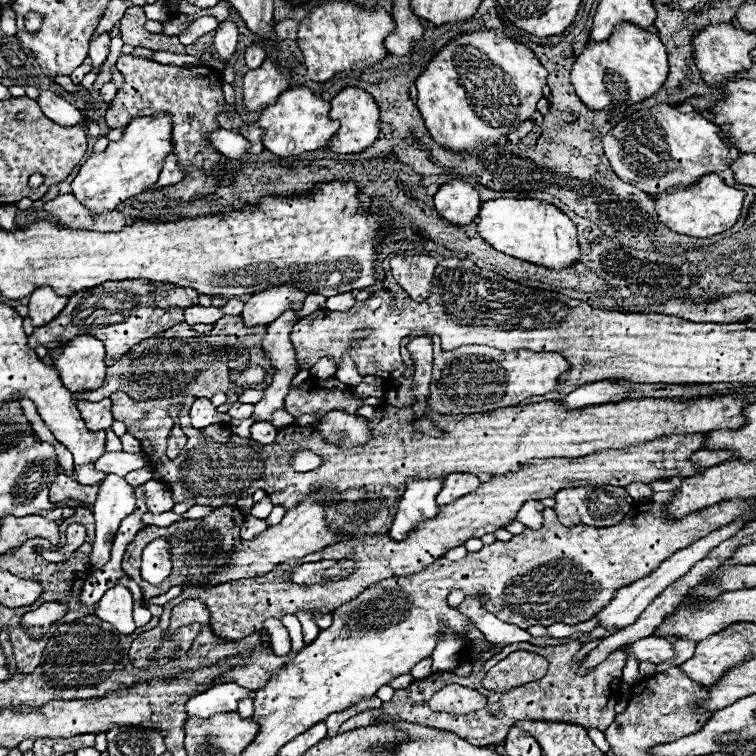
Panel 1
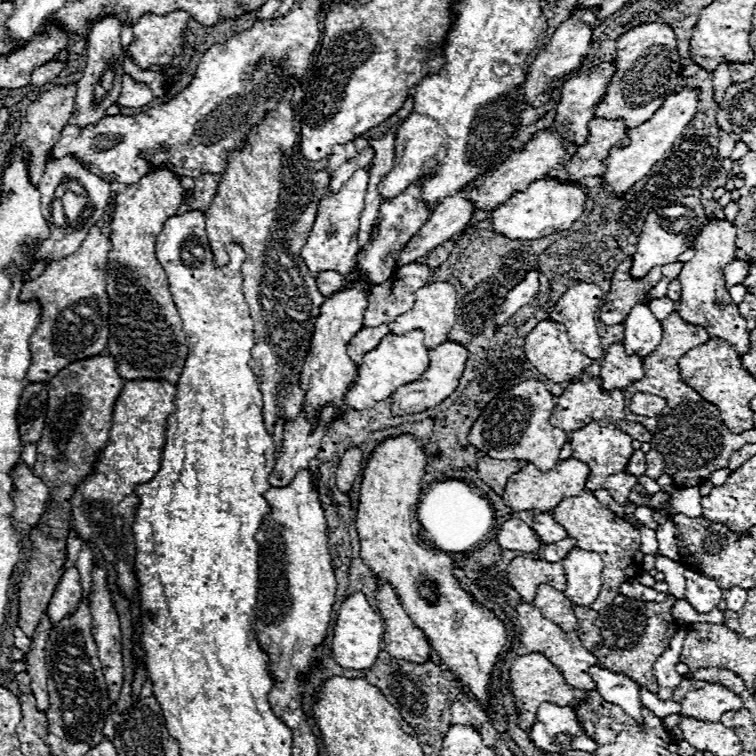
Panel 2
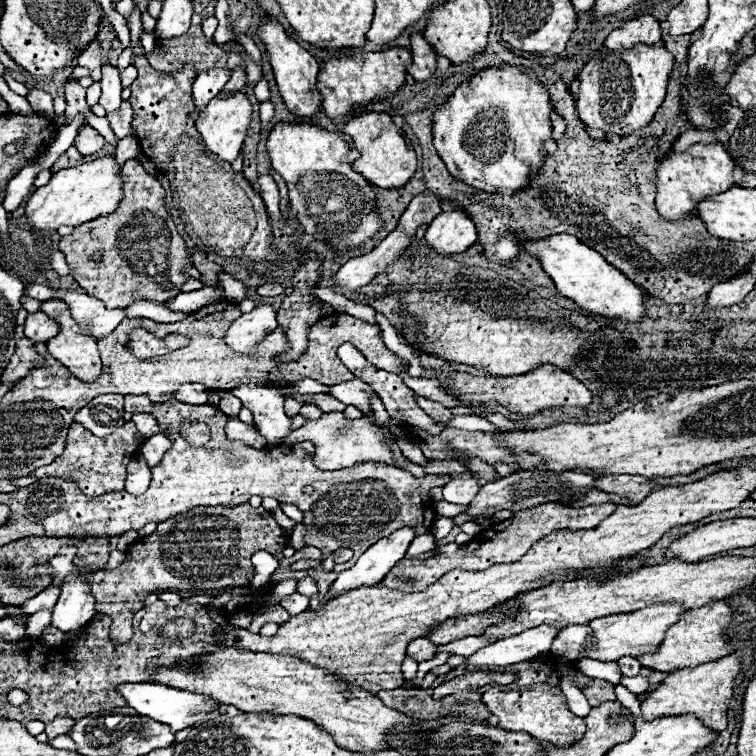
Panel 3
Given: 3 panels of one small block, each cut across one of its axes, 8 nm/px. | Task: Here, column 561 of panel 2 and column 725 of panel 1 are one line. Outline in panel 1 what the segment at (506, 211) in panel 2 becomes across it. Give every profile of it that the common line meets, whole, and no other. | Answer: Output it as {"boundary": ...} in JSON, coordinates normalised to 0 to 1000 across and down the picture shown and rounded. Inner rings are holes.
{"boundary":[[[939,230],[910,249],[886,249],[881,254],[873,254],[865,259],[865,265],[873,294],[881,296],[886,304],[921,315],[934,315],[952,310],[976,294],[981,283],[984,259],[987,254],[963,246],[950,230]]]}

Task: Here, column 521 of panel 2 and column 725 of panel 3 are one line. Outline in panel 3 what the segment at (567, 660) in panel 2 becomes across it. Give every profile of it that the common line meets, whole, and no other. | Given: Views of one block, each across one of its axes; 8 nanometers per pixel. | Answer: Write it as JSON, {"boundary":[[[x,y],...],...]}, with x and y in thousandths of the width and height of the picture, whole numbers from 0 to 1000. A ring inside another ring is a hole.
{"boundary":[[[937,796],[937,799],[926,802],[926,804],[907,807],[897,817],[897,823],[889,825],[889,831],[884,831],[884,836],[878,839],[878,847],[876,847],[873,854],[860,865],[841,868],[841,873],[852,884],[862,884],[862,886],[870,886],[870,889],[918,884],[923,878],[950,873],[950,870],[955,870],[955,868],[968,862],[968,852],[963,852],[960,836],[958,836],[963,823],[968,820],[966,812],[968,812],[968,807],[958,796]]]}

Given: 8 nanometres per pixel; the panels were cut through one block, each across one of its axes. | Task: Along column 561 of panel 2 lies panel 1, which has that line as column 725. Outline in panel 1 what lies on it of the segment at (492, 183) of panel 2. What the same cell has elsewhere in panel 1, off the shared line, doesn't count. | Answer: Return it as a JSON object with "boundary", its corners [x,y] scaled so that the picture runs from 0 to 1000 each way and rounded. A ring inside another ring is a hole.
{"boundary":[[[870,138],[825,156],[796,183],[799,206],[825,241],[868,259],[889,246],[915,246],[934,230],[950,230],[979,206],[979,198],[955,180],[952,169],[926,148],[902,151],[894,140]]]}

